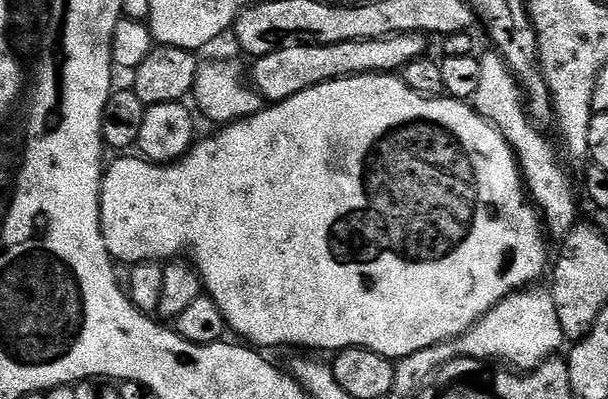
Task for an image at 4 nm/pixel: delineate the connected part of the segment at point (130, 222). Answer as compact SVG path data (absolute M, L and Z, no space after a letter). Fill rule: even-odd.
M360 74L343 80L331 80L327 84L319 84L315 88L307 88L295 96L291 96L282 102L274 102L266 105L257 114L250 118L241 118L238 122L231 122L220 127L218 134L210 138L194 141L192 148L185 153L180 162L172 164L158 164L140 156L121 156L118 162L110 161L104 171L101 180L101 231L103 240L107 244L109 254L121 264L136 264L139 262L159 262L176 259L186 250L188 261L199 272L201 285L204 293L219 304L219 312L223 312L225 325L230 331L238 334L238 339L244 340L250 347L265 348L261 346L306 346L309 350L330 350L336 352L346 350L348 346L358 346L379 352L390 360L400 360L411 356L420 350L426 350L432 346L438 346L440 342L448 342L451 338L457 338L460 334L466 334L480 318L495 304L499 304L509 294L516 294L518 290L532 287L541 277L546 277L551 266L551 250L545 243L546 231L543 229L543 219L532 201L527 200L525 183L521 177L521 168L517 165L517 156L507 144L507 140L498 132L483 115L468 101L459 98L442 96L439 98L424 98L419 92L407 88L403 80L397 74Z

